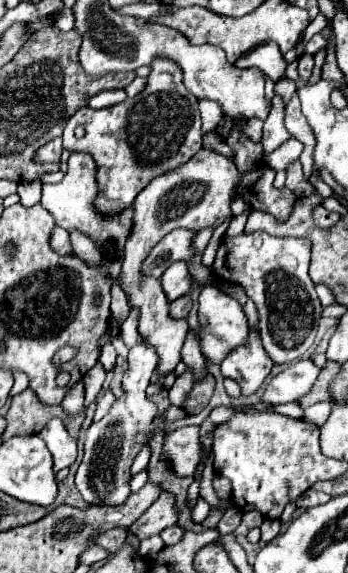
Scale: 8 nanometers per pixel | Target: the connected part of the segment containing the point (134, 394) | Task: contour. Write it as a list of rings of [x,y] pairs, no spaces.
[[[136,343],[128,351],[128,371],[122,377],[122,387],[126,389],[126,397],[118,399],[110,413],[102,417],[98,423],[92,423],[88,429],[86,445],[84,445],[84,459],[76,471],[76,487],[82,497],[90,505],[118,505],[124,503],[130,495],[130,465],[134,455],[140,449],[138,441],[148,441],[154,431],[150,431],[152,419],[156,417],[158,409],[152,401],[146,399],[146,387],[150,377],[156,369],[156,351],[148,347],[148,343]]]

